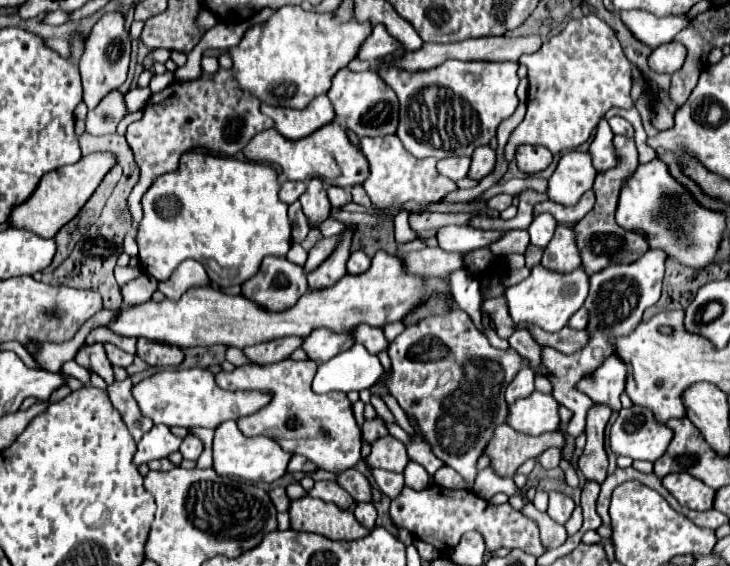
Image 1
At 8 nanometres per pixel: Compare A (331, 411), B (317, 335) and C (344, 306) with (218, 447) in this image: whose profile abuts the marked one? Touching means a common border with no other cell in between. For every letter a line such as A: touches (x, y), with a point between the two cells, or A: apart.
A: touches (262, 435)
B: apart
C: apart

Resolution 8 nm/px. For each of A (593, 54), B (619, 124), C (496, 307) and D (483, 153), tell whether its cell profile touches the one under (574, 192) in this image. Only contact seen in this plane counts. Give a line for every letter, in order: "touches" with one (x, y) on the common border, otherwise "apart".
A: touches (568, 149)
B: apart
C: apart
D: apart

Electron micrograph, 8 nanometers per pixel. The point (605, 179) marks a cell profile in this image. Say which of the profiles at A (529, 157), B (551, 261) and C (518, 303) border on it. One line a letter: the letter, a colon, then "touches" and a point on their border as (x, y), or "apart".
A: apart
B: touches (576, 244)
C: touches (584, 269)

